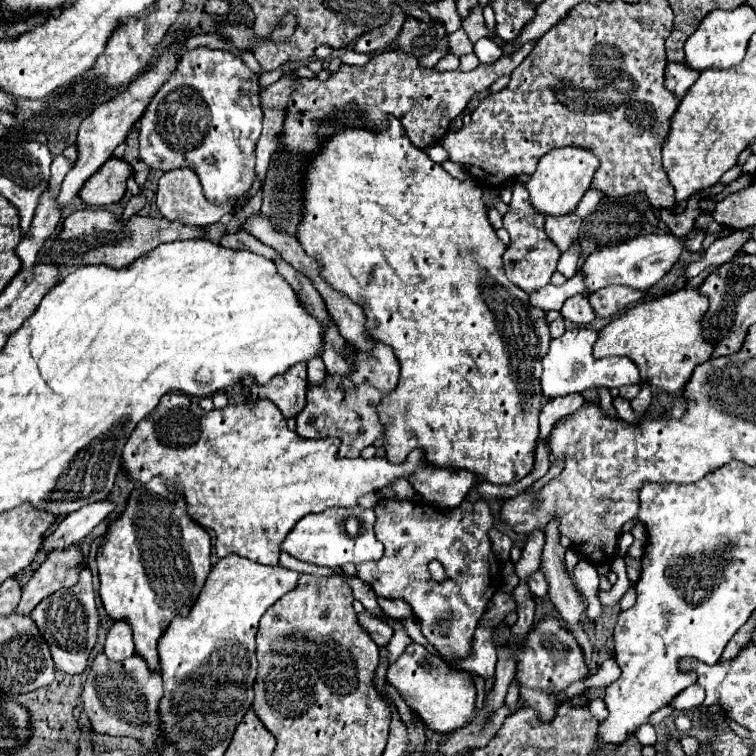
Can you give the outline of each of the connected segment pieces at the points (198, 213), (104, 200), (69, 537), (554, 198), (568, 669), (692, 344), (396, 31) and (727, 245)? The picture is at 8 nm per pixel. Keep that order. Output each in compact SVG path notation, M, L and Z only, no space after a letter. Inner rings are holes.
M174 169L172 173L164 173L158 181L158 191L156 191L156 203L160 213L170 219L170 221L184 221L184 225L212 225L220 221L222 215L230 213L228 205L216 207L204 197L204 191L200 187L200 181L192 169Z
M108 159L96 175L92 175L78 197L90 207L104 207L110 203L118 203L126 193L126 179L132 173L132 167L122 159Z
M96 501L92 505L86 505L70 515L66 515L56 529L44 537L40 551L42 553L52 553L56 549L64 549L68 545L78 545L88 533L92 533L92 529L114 511L112 503L108 501Z
M576 147L552 149L540 159L534 175L526 181L532 207L542 215L554 215L554 217L572 213L578 201L582 199L582 195L588 191L596 167L598 167L598 159L592 157L590 151Z
M546 613L532 627L532 633L524 637L524 649L520 649L516 657L520 657L520 669L516 669L520 701L524 701L524 707L534 709L544 723L552 723L558 709L562 707L560 693L564 693L570 683L586 681L590 677L590 667L576 637L572 637L562 621L556 619L552 613Z
M680 289L676 293L644 301L636 307L630 307L624 315L616 317L604 329L594 345L594 355L602 357L630 357L642 375L642 381L652 385L656 397L658 391L680 397L692 369L698 363L710 359L712 345L706 343L700 335L700 319L708 309L708 299L698 293L698 289Z
M392 5L392 17L388 17L388 21L380 29L372 29L372 33L362 35L356 41L354 51L368 53L368 51L378 51L394 45L394 41L400 35L402 23L404 23L404 15L400 13L400 5Z
M734 231L722 239L716 239L706 251L702 251L700 259L692 261L686 271L684 271L684 279L692 279L698 277L704 269L712 267L712 265L722 265L726 261L730 261L732 257L736 257L740 253L740 247L744 241L748 241L748 233L746 231Z

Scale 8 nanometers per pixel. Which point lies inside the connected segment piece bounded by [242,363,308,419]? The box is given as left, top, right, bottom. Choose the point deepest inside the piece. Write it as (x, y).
(288, 392)

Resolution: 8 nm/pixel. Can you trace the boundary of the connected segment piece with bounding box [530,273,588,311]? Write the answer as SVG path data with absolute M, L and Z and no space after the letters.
M576 273L572 279L568 279L568 283L560 285L560 287L556 287L556 285L550 283L550 285L546 285L546 287L542 287L540 291L532 293L532 295L530 295L530 303L532 303L534 307L544 309L544 311L560 311L562 305L564 305L564 301L566 301L568 297L572 297L572 295L578 295L578 293L588 295L588 293L586 293L586 287L584 287L584 283L582 283L582 277Z

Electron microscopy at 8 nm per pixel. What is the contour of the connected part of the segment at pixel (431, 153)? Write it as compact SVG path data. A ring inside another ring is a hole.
M434 143L430 147L424 149L428 153L428 157L434 161L434 163L444 163L448 159L448 153L444 153L444 147L440 143Z

